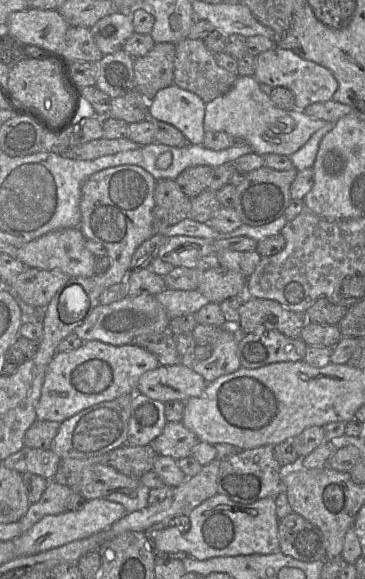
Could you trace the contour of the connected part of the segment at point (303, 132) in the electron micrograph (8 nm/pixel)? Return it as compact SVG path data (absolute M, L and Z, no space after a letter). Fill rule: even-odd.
M239 76L227 93L206 104L204 116L206 131L225 132L249 145L254 153L261 156L291 156L325 124L325 121L311 118L301 110L283 110L277 107L262 92L260 83L254 76Z

